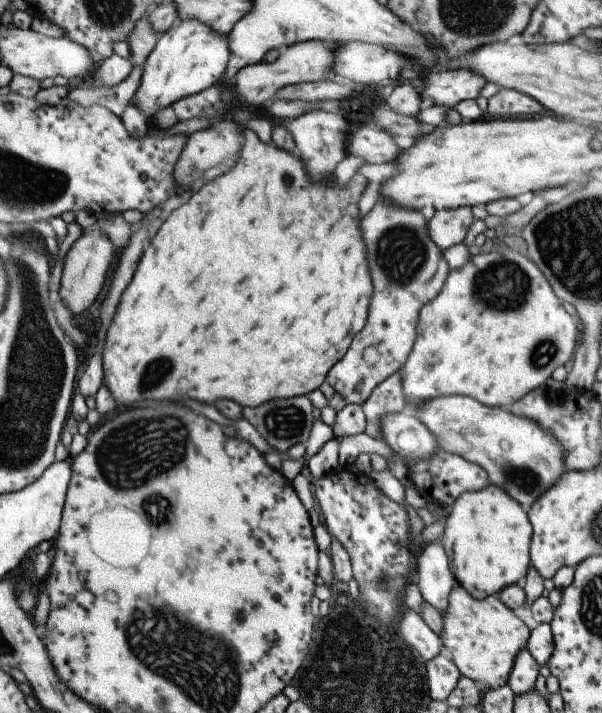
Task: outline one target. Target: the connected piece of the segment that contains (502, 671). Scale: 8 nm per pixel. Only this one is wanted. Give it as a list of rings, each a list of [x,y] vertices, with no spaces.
[[[458,583],[451,586],[448,606],[439,614],[441,632],[439,640],[443,652],[459,670],[459,674],[480,683],[483,688],[503,686],[511,672],[517,652],[526,646],[530,630],[512,610],[501,604],[495,594],[487,598],[471,598]]]

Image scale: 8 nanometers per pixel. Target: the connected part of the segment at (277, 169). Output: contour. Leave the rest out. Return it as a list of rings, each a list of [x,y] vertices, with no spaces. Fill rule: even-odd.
[[[243,130],[243,148],[241,158],[237,160],[235,168],[211,180],[193,196],[175,208],[167,220],[161,224],[161,228],[155,232],[149,246],[143,250],[137,270],[133,272],[131,282],[123,290],[119,304],[113,312],[113,321],[107,328],[105,342],[101,348],[101,366],[103,372],[103,386],[109,390],[111,398],[121,406],[139,404],[145,400],[169,400],[169,402],[181,402],[181,400],[197,400],[211,404],[215,400],[233,400],[239,406],[255,408],[261,402],[275,400],[275,398],[288,399],[291,397],[309,394],[319,388],[325,380],[329,369],[341,360],[347,350],[351,339],[359,332],[367,320],[369,310],[369,298],[371,298],[371,280],[367,274],[367,264],[363,256],[363,244],[357,228],[357,198],[363,192],[367,180],[355,174],[345,188],[321,186],[311,184],[305,180],[303,166],[297,158],[291,154],[277,150],[275,146],[261,144],[253,130]]]

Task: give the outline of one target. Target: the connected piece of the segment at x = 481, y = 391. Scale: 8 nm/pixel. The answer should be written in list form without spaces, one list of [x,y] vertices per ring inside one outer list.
[[[501,241],[497,242],[497,250],[488,249],[478,255],[469,255],[469,260],[459,270],[449,271],[439,294],[433,300],[425,302],[419,309],[413,346],[405,362],[402,362],[402,365],[398,368],[399,374],[401,374],[405,407],[421,406],[429,398],[435,398],[438,395],[465,395],[488,407],[507,408],[509,402],[515,402],[521,396],[525,396],[531,390],[536,389],[537,386],[544,385],[545,380],[551,376],[551,372],[557,366],[563,366],[565,362],[572,358],[571,352],[573,352],[573,344],[575,344],[575,336],[578,332],[576,318],[570,316],[561,304],[561,300],[551,290],[549,282],[543,278],[543,274],[539,272],[537,266],[517,251],[508,248]]]

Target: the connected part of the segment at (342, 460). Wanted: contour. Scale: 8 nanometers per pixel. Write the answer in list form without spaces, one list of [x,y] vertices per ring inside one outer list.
[[[364,432],[355,436],[343,436],[339,439],[338,465],[353,466],[359,454],[372,452],[385,460],[395,458],[394,452],[382,440],[375,440]]]

